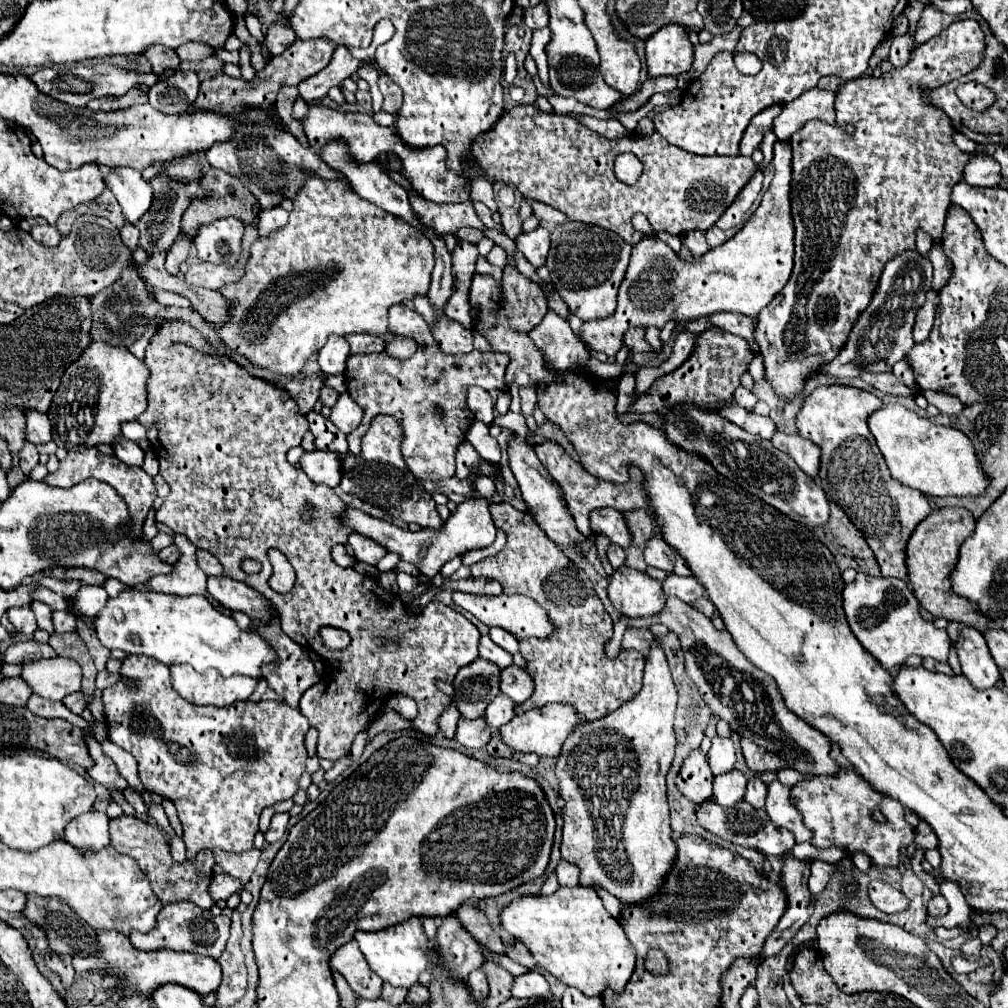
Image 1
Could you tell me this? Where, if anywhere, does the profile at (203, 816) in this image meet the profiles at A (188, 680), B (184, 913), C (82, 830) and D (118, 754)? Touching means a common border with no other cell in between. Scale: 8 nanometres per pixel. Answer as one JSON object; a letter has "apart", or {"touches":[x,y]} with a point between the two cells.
{"A":{"touches":[194,703]},"B":"apart","C":"apart","D":{"touches":[131,755]}}

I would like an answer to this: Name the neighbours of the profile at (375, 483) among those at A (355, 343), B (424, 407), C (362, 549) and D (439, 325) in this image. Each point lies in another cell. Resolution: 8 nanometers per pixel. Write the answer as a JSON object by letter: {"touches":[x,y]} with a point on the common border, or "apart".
{"A":"apart","B":{"touches":[401,442]},"C":"apart","D":"apart"}

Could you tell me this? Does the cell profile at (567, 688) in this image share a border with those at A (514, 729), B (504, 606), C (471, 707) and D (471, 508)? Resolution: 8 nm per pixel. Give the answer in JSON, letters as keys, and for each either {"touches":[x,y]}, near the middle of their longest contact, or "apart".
{"A":{"touches":[557,703]},"B":{"touches":[543,609]},"C":"apart","D":{"touches":[493,524]}}

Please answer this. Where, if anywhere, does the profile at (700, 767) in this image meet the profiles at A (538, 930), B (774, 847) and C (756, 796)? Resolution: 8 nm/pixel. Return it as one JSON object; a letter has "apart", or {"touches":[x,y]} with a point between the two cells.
{"A":"apart","B":{"touches":[703,800]},"C":"apart"}

